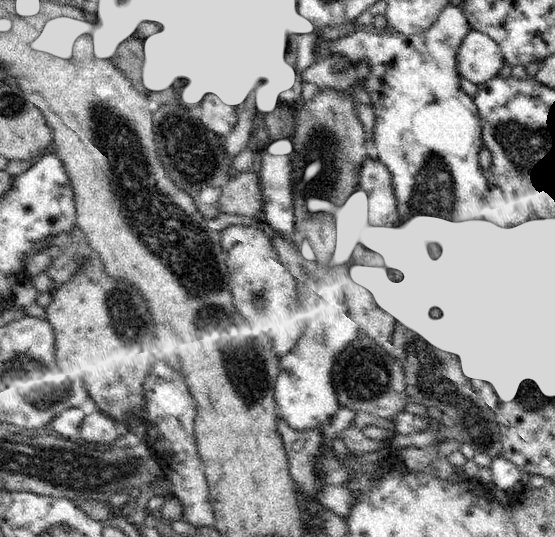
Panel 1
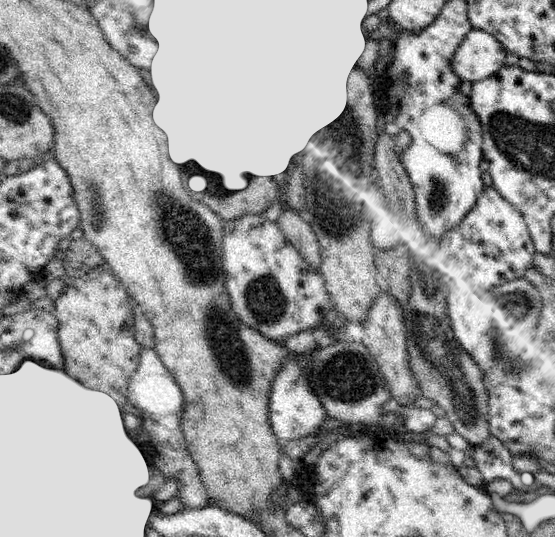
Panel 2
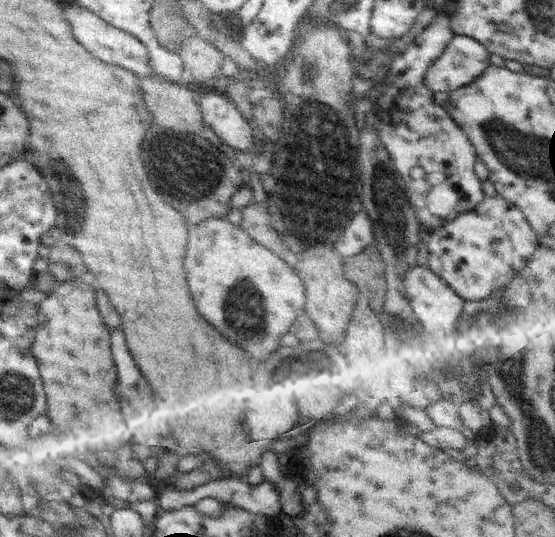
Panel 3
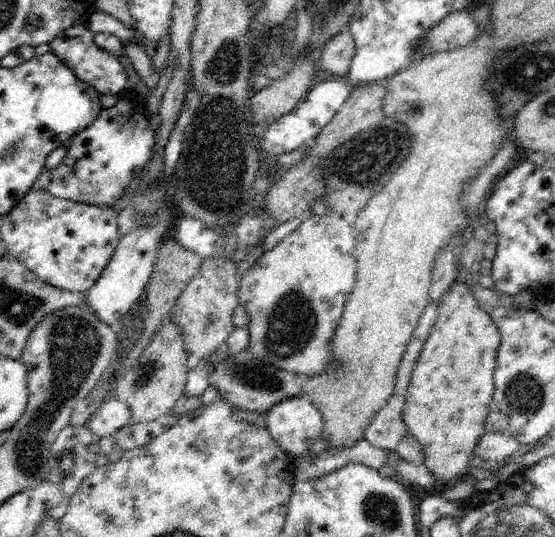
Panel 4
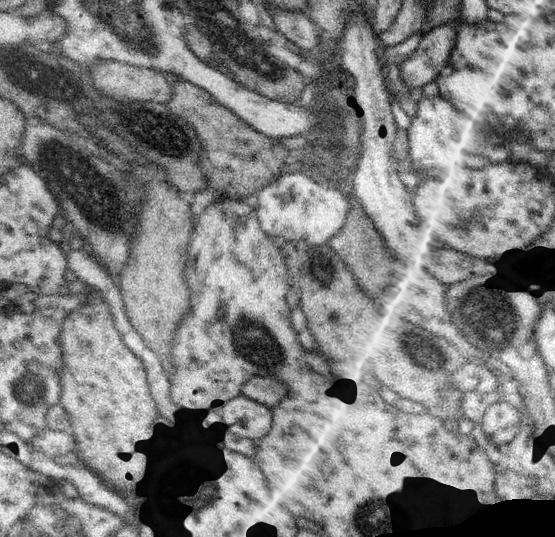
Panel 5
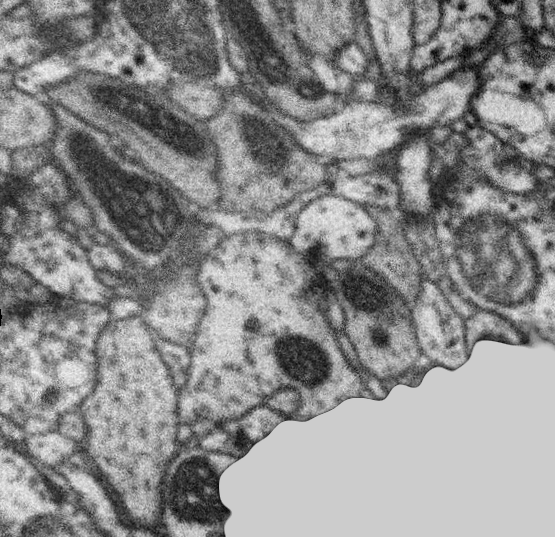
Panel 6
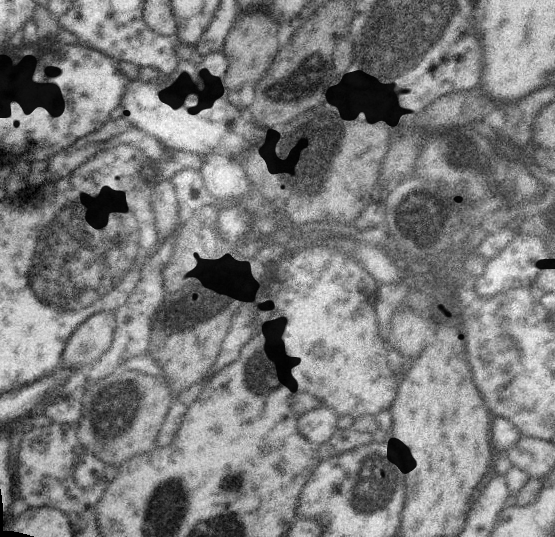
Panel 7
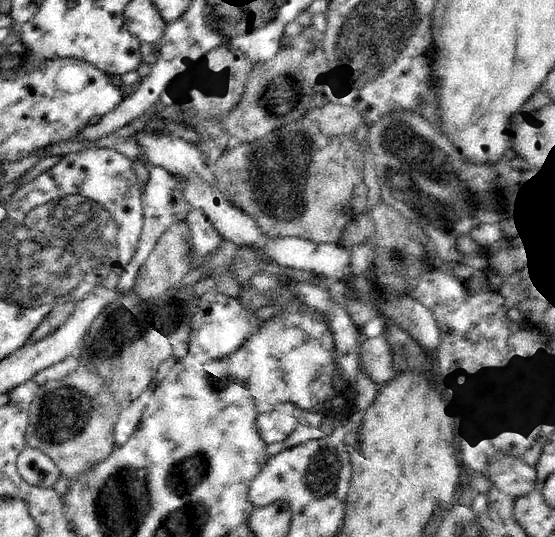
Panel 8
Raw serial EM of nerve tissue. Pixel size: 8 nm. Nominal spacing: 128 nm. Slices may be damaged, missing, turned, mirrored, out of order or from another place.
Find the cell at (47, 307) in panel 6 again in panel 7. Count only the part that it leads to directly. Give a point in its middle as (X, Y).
(530, 364)

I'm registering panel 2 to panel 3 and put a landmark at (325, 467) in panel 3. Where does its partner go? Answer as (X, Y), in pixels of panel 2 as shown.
(318, 474)

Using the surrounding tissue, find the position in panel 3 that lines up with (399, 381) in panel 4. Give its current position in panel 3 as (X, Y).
(138, 386)

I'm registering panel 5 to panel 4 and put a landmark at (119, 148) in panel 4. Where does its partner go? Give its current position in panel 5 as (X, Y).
(424, 130)

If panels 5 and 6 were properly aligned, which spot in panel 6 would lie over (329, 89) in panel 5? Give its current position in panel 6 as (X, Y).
(360, 106)

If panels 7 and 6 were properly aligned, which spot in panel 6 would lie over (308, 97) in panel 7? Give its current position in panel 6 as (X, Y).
(272, 98)

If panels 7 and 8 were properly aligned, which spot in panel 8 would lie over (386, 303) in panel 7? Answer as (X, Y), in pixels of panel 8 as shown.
(355, 314)

